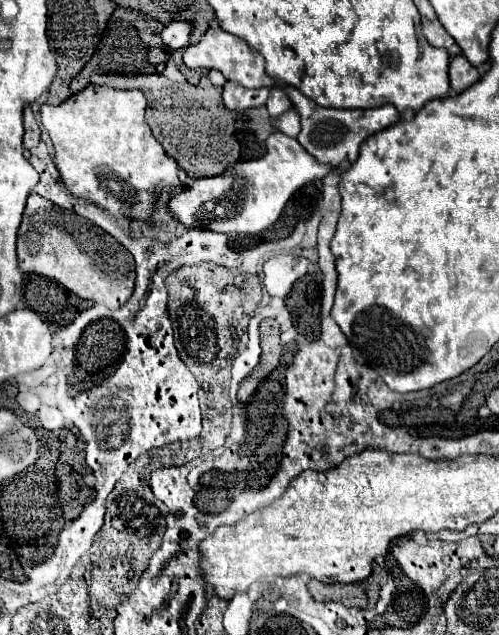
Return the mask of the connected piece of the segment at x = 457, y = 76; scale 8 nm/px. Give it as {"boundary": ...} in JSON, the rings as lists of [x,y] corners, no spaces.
{"boundary":[[[453,57],[449,65],[449,81],[451,81],[451,91],[461,93],[469,85],[473,85],[479,79],[479,71],[463,57]]]}

